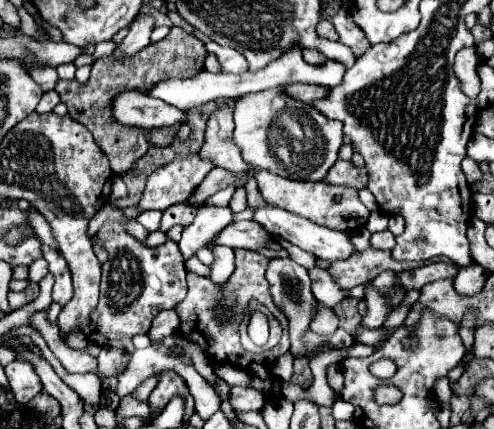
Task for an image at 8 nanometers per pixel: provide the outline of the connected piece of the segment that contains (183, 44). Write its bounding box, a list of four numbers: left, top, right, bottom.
[56,27,206,175]

